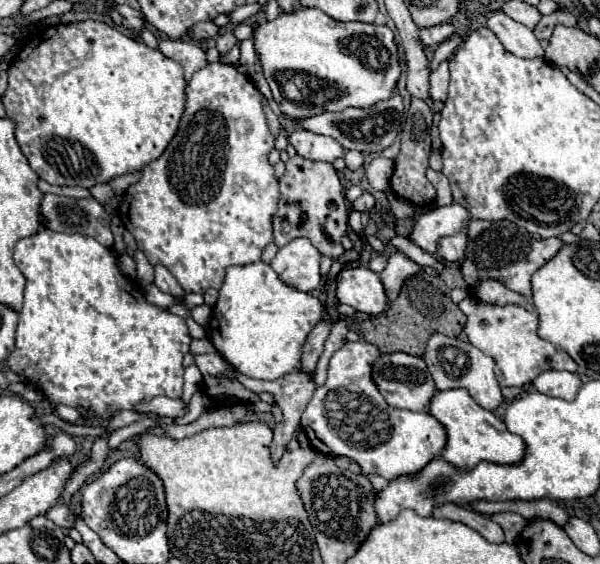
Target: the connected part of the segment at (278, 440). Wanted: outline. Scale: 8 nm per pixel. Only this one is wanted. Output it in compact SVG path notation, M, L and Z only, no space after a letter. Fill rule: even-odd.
M237 373L239 383L253 391L253 393L269 393L277 401L277 405L283 411L283 421L275 427L275 437L273 437L273 457L279 459L281 453L287 449L289 439L295 437L295 429L299 427L299 419L303 409L307 407L307 401L311 401L317 385L313 381L313 373L291 373L285 375L277 381L259 381L245 377Z

